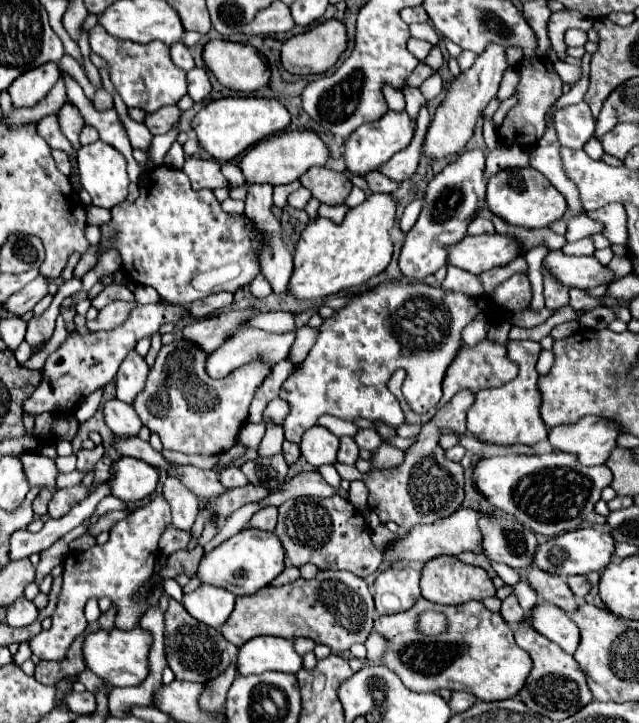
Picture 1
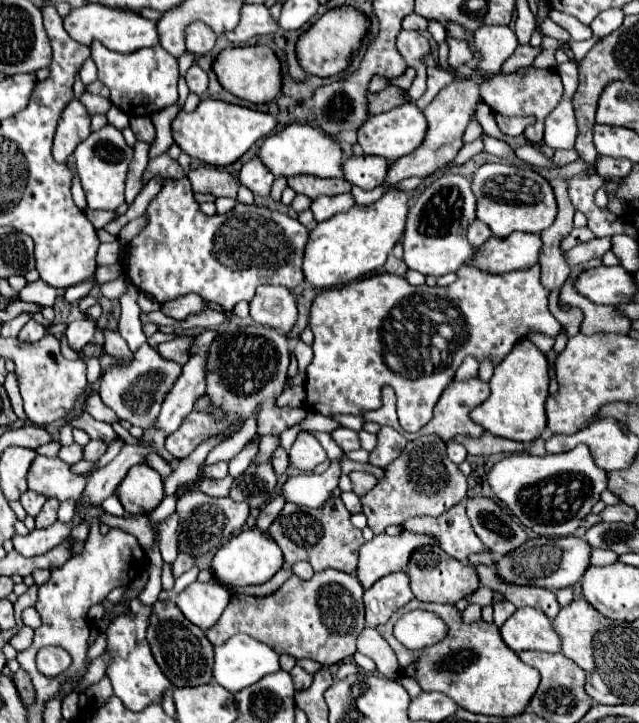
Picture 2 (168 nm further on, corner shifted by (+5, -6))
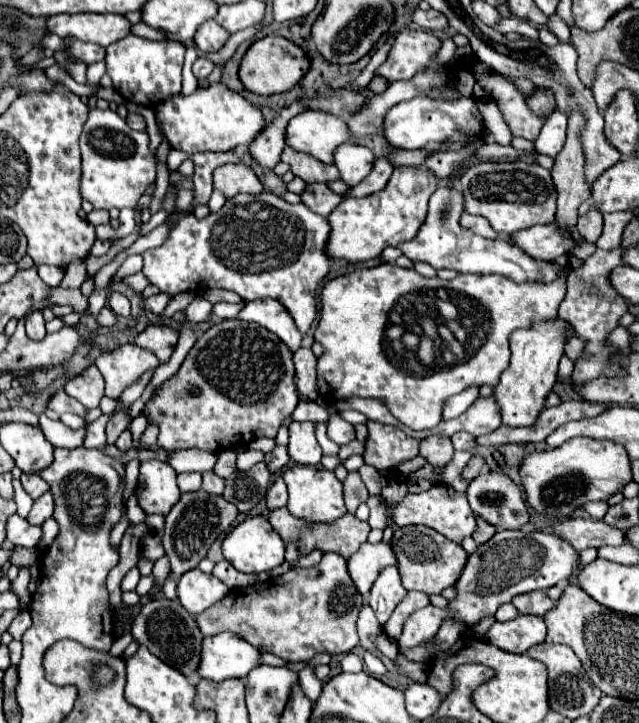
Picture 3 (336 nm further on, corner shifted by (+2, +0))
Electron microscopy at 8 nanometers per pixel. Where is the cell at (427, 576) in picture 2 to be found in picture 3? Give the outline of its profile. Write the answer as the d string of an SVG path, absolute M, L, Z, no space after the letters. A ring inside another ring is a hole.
M427 526L395 528L391 546L399 560L397 568L401 572L401 582L405 586L405 590L441 594L445 588L457 584L457 580L467 564L467 552L461 546L455 546L455 542L447 540L443 534L439 534Z

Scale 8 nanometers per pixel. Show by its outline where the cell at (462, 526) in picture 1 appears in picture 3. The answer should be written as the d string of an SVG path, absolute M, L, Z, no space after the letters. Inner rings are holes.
M365 542L351 556L351 560L347 560L349 574L351 574L357 590L363 596L371 590L371 586L377 580L379 572L385 566L393 566L393 564L397 564L397 556L395 556L395 552L393 552L389 542L377 542L377 544Z

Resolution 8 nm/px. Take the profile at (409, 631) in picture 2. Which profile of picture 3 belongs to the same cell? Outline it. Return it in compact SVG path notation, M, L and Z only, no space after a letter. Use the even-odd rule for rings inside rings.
M499 530L489 542L481 544L473 556L469 556L467 566L455 584L457 598L451 600L445 610L437 606L425 606L411 614L403 626L403 634L397 640L397 646L413 648L433 638L443 618L455 618L467 626L473 626L481 618L495 614L497 608L505 602L511 602L513 596L533 590L547 590L557 582L569 578L577 564L579 550L555 534L539 530Z

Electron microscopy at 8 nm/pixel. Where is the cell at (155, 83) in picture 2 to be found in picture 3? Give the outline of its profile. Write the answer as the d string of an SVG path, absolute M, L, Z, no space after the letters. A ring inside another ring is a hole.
M129 34L127 38L107 46L107 74L113 80L113 88L129 102L155 108L163 100L181 92L181 68L185 58L185 46L181 42L153 42Z

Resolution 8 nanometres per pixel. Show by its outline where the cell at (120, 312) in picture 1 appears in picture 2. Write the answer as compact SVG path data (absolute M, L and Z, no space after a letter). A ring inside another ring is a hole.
M76 320L76 322L68 324L68 328L66 328L66 334L64 334L66 344L72 350L80 350L80 348L84 348L84 344L88 344L94 338L96 330L98 328L96 328L94 322L90 322L90 320Z

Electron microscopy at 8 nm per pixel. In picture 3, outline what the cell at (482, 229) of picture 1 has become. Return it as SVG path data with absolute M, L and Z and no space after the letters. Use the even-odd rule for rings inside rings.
M465 212L463 218L461 218L461 226L469 228L471 232L475 232L475 234L479 234L483 238L497 238L497 232L491 230L491 224L483 216L471 216L471 214Z

